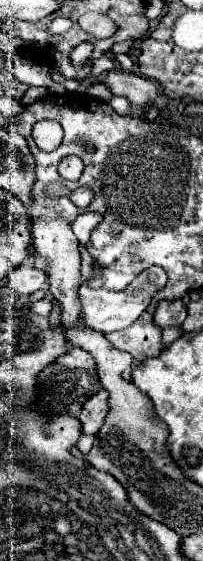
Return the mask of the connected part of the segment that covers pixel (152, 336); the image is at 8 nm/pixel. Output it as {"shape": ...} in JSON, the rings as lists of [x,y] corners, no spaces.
{"shape":[[[144,312],[140,318],[126,330],[104,334],[118,350],[130,352],[134,360],[142,362],[144,358],[152,358],[162,350],[162,330],[154,324],[152,314]]]}

